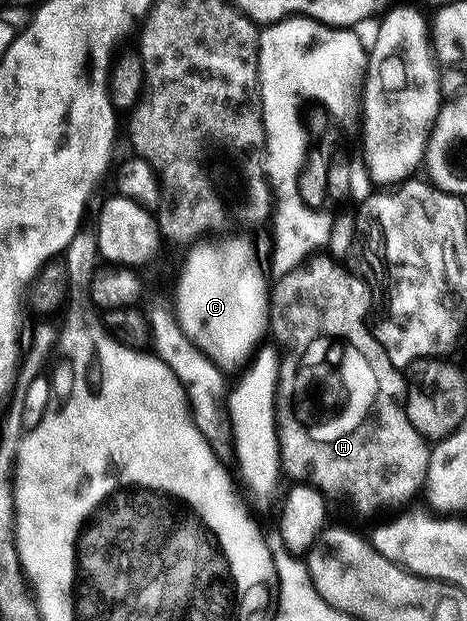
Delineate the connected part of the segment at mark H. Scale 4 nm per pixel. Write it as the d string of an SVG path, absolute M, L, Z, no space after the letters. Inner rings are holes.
M318 253L307 258L301 266L292 269L284 276L276 279L270 292L270 327L272 335L279 339L280 362L278 365L278 393L274 397L274 420L278 422L278 458L281 470L290 481L308 483L322 492L327 500L343 503L354 515L378 515L381 511L390 511L393 507L402 509L414 494L423 490L430 464L431 444L408 421L406 412L406 389L408 379L399 368L388 361L388 353L376 341L371 324L366 324L366 314L372 311L372 291L365 278L353 275L337 258L326 253Z

